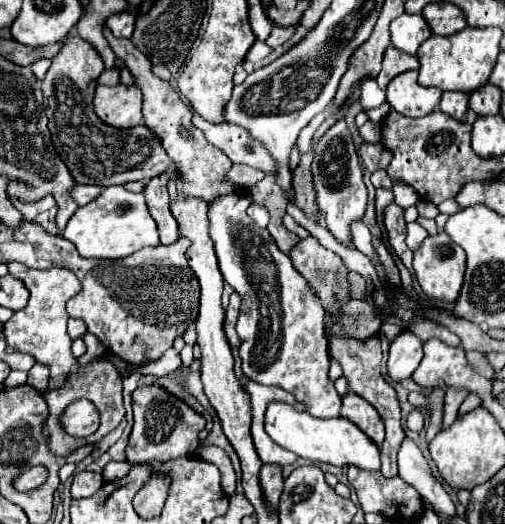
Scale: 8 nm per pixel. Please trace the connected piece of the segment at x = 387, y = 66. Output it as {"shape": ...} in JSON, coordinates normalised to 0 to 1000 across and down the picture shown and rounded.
{"shape":[[[772,86],[760,101],[760,116],[756,116],[756,135],[749,139],[745,155],[756,170],[764,170],[764,162],[792,139],[808,135],[808,132],[828,132],[832,120],[828,120],[828,109],[824,105],[808,105],[792,94],[784,94],[780,86]]]}

